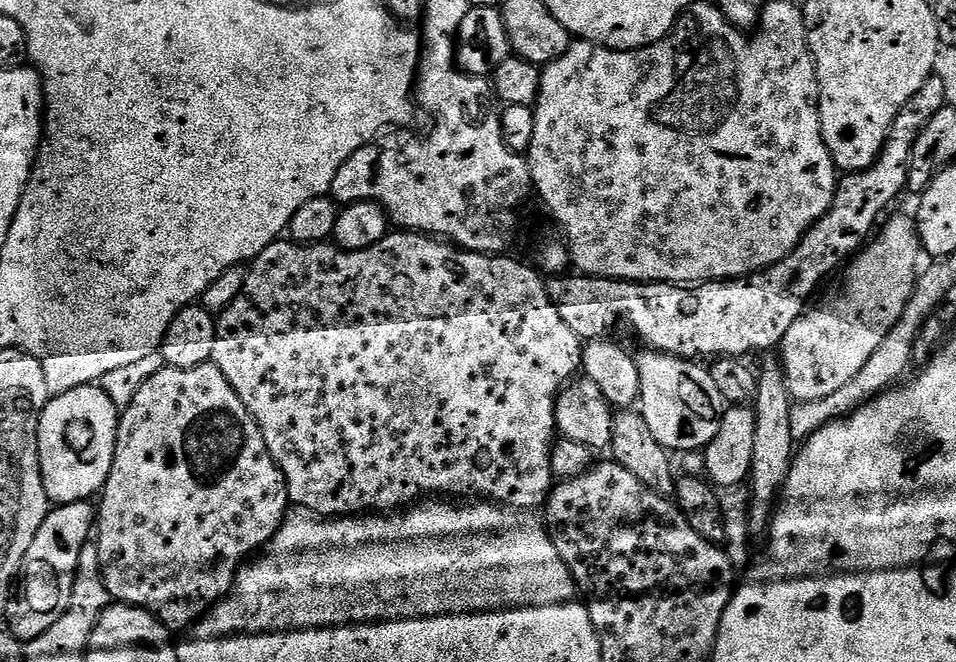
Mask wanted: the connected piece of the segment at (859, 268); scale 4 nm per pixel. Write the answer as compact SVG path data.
M911 215L891 216L883 221L871 243L861 248L843 269L844 285L841 286L840 293L829 304L805 311L804 315L798 318L798 322L794 322L790 330L786 330L783 342L778 345L778 359L784 367L786 390L793 401L808 403L824 399L854 378L869 361L874 350L881 345L886 334L897 325L910 296L914 294L918 273L922 268L922 249L916 221Z

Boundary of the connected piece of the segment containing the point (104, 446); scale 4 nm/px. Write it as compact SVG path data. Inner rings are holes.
M95 383L49 399L40 415L38 454L44 489L53 505L91 501L103 489L114 462L117 423L118 410Z

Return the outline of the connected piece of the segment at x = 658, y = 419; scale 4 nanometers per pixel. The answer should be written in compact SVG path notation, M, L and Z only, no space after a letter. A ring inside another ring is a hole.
M640 350L635 353L636 365L638 366L638 378L640 379L640 399L638 401L638 408L641 416L646 418L646 424L650 428L650 432L654 435L654 438L658 440L669 452L692 452L694 450L701 451L706 448L718 432L718 426L720 425L721 418L726 410L726 401L722 399L718 386L714 382L711 371L707 367L703 368L703 363L694 360L683 360L680 356L666 356L663 352L654 352L651 350Z

